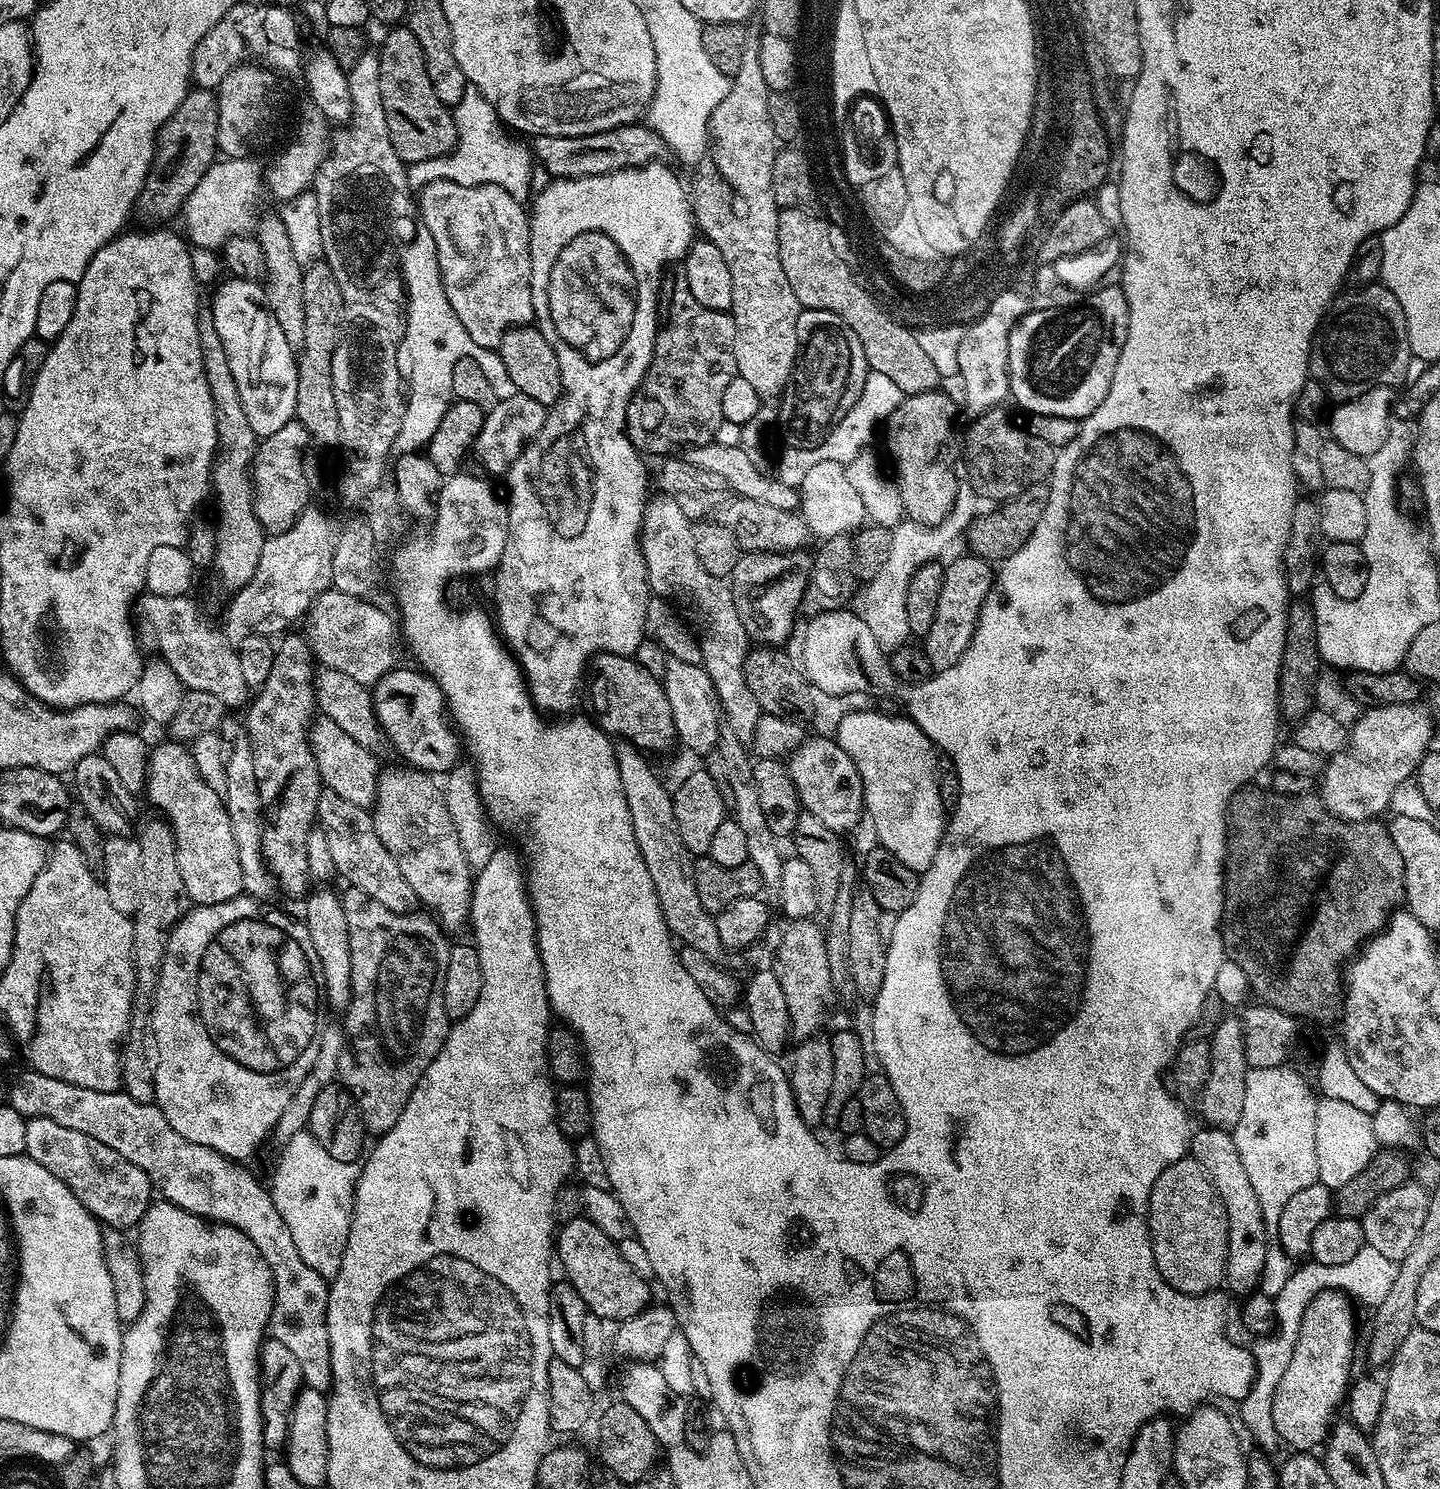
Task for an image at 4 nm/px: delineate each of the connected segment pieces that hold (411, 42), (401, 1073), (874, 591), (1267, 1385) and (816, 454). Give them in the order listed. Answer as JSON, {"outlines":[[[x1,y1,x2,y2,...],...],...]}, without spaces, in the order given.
{"outlines":[[[392,26,385,32,388,33,378,47,380,89,392,148,405,165,447,156,456,146,453,109,444,104,442,98,434,94,434,86,430,86,430,74,426,74,422,46,418,46,418,38,414,38,407,26]],[[349,887,347,891,348,893,343,893,342,899,346,910,346,926,350,926,350,990,352,997,348,1003,348,1011,342,1016,346,1050,340,1053,338,1080,355,1100,365,1133,372,1135,373,1132,373,1137,379,1138,392,1129,394,1122,398,1122,398,1114,402,1114,414,1086,418,1086,418,1078,422,1078,426,1066,430,1066,430,1062,438,1054,438,1050,442,1050,444,1039,448,1037,450,1021,446,1014,446,1006,442,1006,442,982,446,982,446,962,448,961,450,940,439,923,423,911,395,912,394,910,386,910,386,906,382,906,382,902,374,902,374,898,370,898,362,890]],[[961,483,954,504,946,518,938,525,920,525,910,519,904,518,899,525,891,529,890,554,886,562,882,562,882,570,874,574,874,578,863,585,859,593,860,608,858,615,862,622,866,622,866,627,870,629,870,635,874,642,886,654,891,654,897,648,903,648,909,643,912,631,910,621,906,619,906,590,910,590,910,578,922,566,939,561,940,555,955,542,961,539,962,533,968,529,970,522,978,514,978,497,975,488,971,484]],[[1365,1247,1350,1258,1342,1266,1322,1266,1315,1262,1304,1262,1290,1274,1290,1282,1286,1282,1282,1294,1274,1297,1275,1301,1275,1321,1274,1330,1267,1335,1261,1335,1256,1345,1251,1345,1250,1351,1253,1360,1256,1362,1256,1380,1252,1384,1250,1394,1239,1401,1240,1408,1239,1423,1248,1427,1248,1432,1261,1444,1263,1451,1272,1454,1276,1446,1281,1443,1278,1431,1274,1428,1273,1411,1271,1403,1274,1399,1274,1392,1278,1387,1278,1382,1282,1379,1282,1374,1286,1371,1286,1366,1290,1363,1292,1348,1295,1339,1298,1338,1299,1324,1302,1316,1306,1312,1311,1300,1322,1291,1336,1291,1351,1298,1357,1305,1369,1304,1378,1305,1389,1293,1390,1286,1393,1285,1397,1265,1390,1258,1378,1254,1378,1250]],[[869,371,868,377,862,382,862,392,858,394,854,406,850,406,850,410,846,410,846,414,840,417,839,422,828,429,828,435,819,444,797,447,795,449,797,452,793,456,781,458,778,479,796,486,799,485,804,472,810,470,810,466,818,466,818,462,838,462,842,465,850,463,860,452,873,447,872,439,875,436,877,439,878,429,887,421,888,415,904,401,905,395,905,392,898,390,898,386,888,375]]]}

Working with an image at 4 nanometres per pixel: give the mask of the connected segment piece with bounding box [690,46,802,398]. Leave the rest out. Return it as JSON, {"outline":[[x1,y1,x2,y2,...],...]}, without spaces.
{"outline":[[749,46,742,54,742,66,738,66,735,76,731,77,731,82,732,85,726,94,726,98,722,98,722,102,718,102,718,106,712,111,712,117,708,119,708,134,710,137,708,152,695,165,696,181,690,184,692,217,696,219,699,235,705,240,714,242,714,246,718,246,718,250,722,250,722,258,726,258,726,267,730,270,730,282,734,282,734,302,730,311,736,327,736,333,734,334,736,374,746,378,746,382,750,382,750,386,754,386,754,390,761,398,776,398,787,389,792,379,792,367,798,354,798,314,802,309,794,290,790,290,790,282,786,282,786,270,782,270,782,258,778,254,778,218,780,213,772,193,772,171,774,170,774,158,778,151,778,137,774,134,770,122,770,110,768,109,770,93,766,82,762,82,762,69,758,66,758,50,755,46]]}

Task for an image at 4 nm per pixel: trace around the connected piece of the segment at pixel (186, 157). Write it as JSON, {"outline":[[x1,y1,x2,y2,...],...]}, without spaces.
{"outline":[[193,87,182,98,178,110,156,134,156,157,152,159,152,173,136,199,136,208,152,222,168,222,171,216,181,215,186,198,202,174,218,159,216,135,218,134,218,106,215,91]]}

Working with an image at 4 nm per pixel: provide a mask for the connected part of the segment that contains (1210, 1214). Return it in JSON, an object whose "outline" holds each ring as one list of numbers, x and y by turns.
{"outline":[[1179,1159,1155,1179,1148,1203,1148,1229,1155,1265,1172,1289,1202,1296,1223,1283,1227,1275,1229,1220,1221,1196,1196,1159]]}

